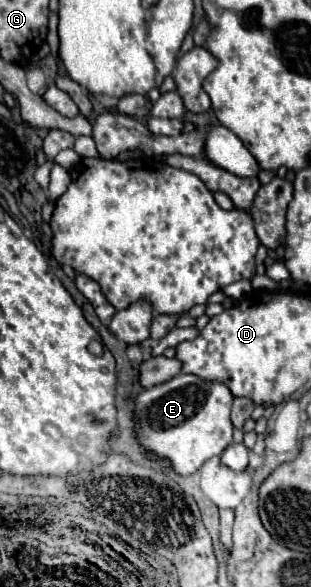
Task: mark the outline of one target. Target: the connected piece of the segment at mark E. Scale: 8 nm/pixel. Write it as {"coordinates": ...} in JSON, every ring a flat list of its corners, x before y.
{"coordinates":[[180,373,170,381,136,395,132,417,136,441,148,457,168,461,174,473,192,475,204,461,220,455,232,443,232,399,234,397,226,385]]}

